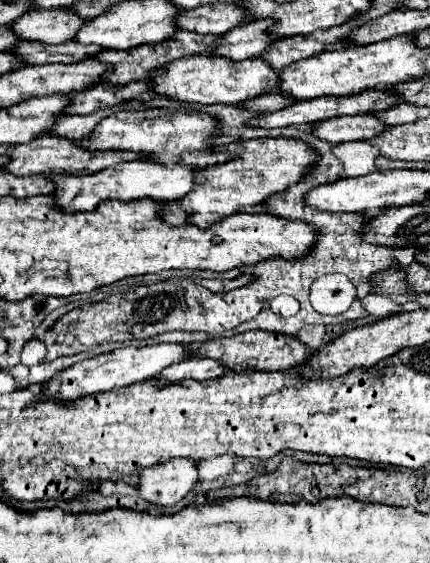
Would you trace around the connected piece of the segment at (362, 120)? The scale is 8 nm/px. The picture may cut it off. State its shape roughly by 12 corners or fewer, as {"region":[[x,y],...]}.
{"region":[[371,114],[337,116],[315,124],[331,144],[369,140],[387,124]]}

